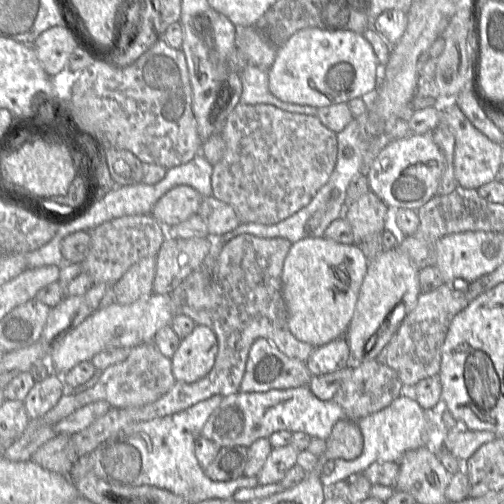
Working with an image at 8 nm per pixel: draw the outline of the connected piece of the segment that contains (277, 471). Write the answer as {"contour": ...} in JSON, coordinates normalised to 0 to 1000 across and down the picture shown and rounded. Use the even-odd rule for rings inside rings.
{"contour":[[[579,883],[542,889],[508,942],[514,962],[554,958],[567,937],[589,921],[591,895]]]}

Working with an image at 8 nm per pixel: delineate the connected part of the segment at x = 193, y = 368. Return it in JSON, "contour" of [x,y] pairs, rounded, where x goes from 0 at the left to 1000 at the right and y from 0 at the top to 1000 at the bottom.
{"contour":[[[391,645],[383,657],[361,671],[353,692],[339,710],[341,740],[349,756],[381,760],[397,754],[421,732],[433,698],[427,661],[407,645]]]}

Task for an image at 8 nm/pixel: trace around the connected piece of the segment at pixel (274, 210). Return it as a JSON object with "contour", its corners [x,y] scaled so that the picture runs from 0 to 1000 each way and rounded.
{"contour":[[[472,204],[452,230],[448,246],[438,262],[448,294],[440,313],[423,329],[419,351],[421,389],[454,405],[464,415],[476,444],[514,442],[542,446],[554,442],[609,409],[631,377],[651,361],[669,319],[671,286],[667,266],[669,264],[643,250],[629,230],[567,222],[536,206],[494,208]]]}

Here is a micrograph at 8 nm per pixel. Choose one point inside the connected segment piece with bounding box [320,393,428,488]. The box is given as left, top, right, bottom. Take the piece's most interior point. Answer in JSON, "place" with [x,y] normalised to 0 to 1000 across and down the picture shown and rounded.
{"place":[770,861]}

